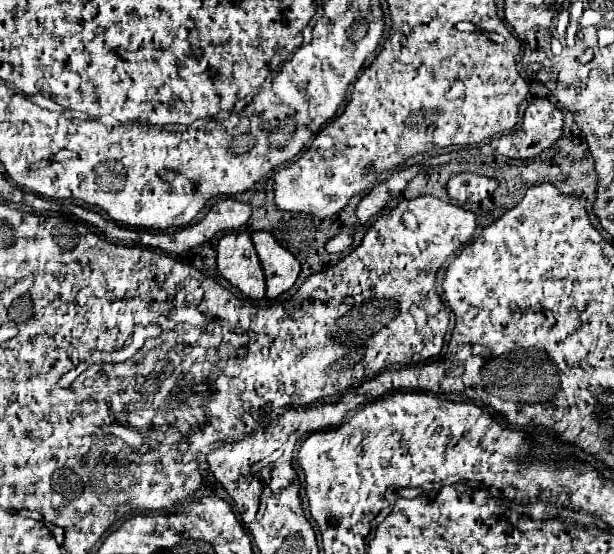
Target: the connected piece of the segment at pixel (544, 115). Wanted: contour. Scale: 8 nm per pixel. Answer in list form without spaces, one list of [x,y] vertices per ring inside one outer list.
[[[537,98],[527,106],[521,130],[483,146],[481,152],[509,158],[537,156],[563,136],[563,120],[563,112],[559,112],[547,98]]]

